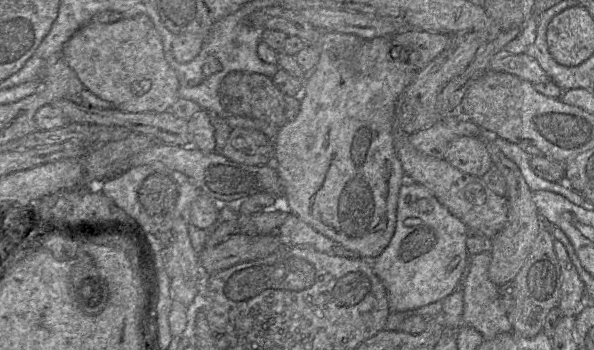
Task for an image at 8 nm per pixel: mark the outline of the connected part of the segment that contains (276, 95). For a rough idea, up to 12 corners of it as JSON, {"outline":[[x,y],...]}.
{"outline":[[231,71],[218,95],[234,115],[278,128],[299,97],[262,74]]}

